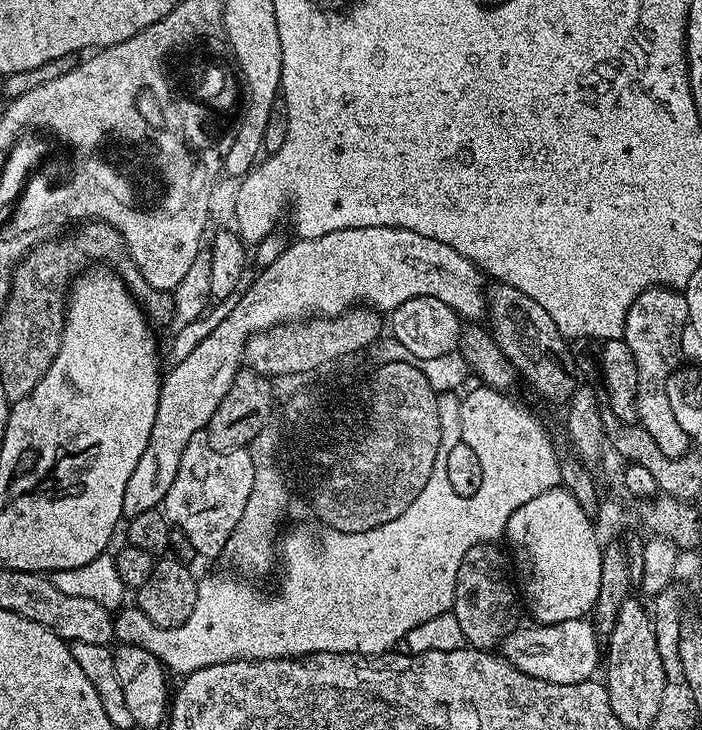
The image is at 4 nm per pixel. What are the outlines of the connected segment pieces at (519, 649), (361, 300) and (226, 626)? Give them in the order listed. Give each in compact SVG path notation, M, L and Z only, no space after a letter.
M591 619L557 624L532 622L529 625L529 628L517 626L502 645L504 659L522 670L522 674L530 674L530 678L542 678L542 682L554 682L558 686L574 686L597 675L596 667L602 664L602 640Z
M366 226L334 230L334 234L322 234L322 238L296 238L287 245L280 257L256 275L256 281L241 291L238 306L185 359L173 363L169 372L167 369L160 383L158 414L154 418L154 430L150 430L150 442L142 458L138 458L138 466L134 466L134 474L130 474L130 482L126 482L126 494L122 494L125 517L146 514L146 510L163 505L166 490L170 490L174 474L178 474L186 442L190 442L196 432L207 429L214 410L218 410L218 402L226 398L226 390L230 390L234 378L242 371L244 351L253 332L266 332L280 324L295 324L309 318L341 316L349 308L357 306L367 306L381 314L391 314L395 308L402 306L402 302L419 296L446 302L446 306L453 308L457 316L468 322L483 321L488 311L484 284L486 276L475 262L458 254L454 246L446 246L446 242L434 242L434 238L426 238L426 234L418 234L409 228Z
M485 395L480 400L476 400L476 396L472 396L472 400L462 400L462 403L464 411L464 417L462 418L463 443L471 446L474 454L478 454L478 458L482 462L482 486L478 486L478 494L459 496L450 486L449 481L433 482L430 486L422 486L422 494L418 494L418 498L414 498L414 502L410 502L410 506L406 506L406 510L402 510L402 514L398 514L398 518L394 518L382 526L374 526L374 530L366 530L365 532L333 532L324 530L320 540L308 528L296 528L293 532L288 533L285 531L278 552L282 557L282 564L284 560L285 566L288 567L288 576L281 578L280 589L277 592L272 592L269 596L260 596L258 589L234 580L230 576L201 575L196 586L194 610L191 612L190 618L186 618L186 622L182 622L173 628L163 628L154 622L150 622L150 618L146 618L146 614L142 614L140 608L124 606L114 616L116 622L115 639L120 644L137 644L146 650L150 650L150 654L154 654L154 658L158 658L169 673L175 674L177 672L177 677L180 678L189 676L194 670L202 670L206 666L214 666L215 664L225 664L231 660L299 658L302 656L313 656L319 652L337 652L338 654L354 654L355 656L383 656L391 653L393 651L391 648L403 636L410 635L415 628L420 628L423 624L428 624L431 620L438 619L443 612L447 613L451 609L452 599L456 597L460 557L466 554L466 550L479 544L491 544L499 541L507 533L510 514L514 514L514 510L518 510L518 506L526 506L526 502L530 502L530 498L538 498L538 494L546 494L546 490L550 487L548 471L551 468L553 471L554 464L553 461L552 464L548 461L548 451L552 448L551 442L548 441L548 432L522 405L515 404L512 400L506 401L504 404L504 424L500 424L500 404L498 401L492 400L492 398Z

